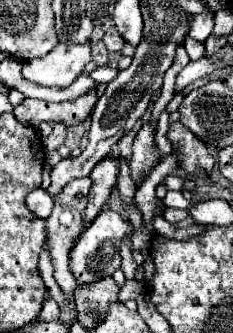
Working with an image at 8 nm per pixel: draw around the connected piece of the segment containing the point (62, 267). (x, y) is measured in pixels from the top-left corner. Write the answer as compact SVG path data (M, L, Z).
M55 203L53 213L47 217L45 225L49 237L49 251L55 265L55 281L73 301L73 291L77 287L77 281L69 271L69 251L73 247L73 241L83 229L83 217L73 207Z

